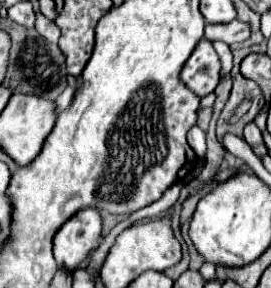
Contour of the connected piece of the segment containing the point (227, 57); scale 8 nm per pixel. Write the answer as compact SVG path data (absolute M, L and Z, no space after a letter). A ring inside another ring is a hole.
M217 41L213 45L215 45L215 51L221 57L221 77L227 77L231 73L231 69L233 69L233 53L231 53L231 49L229 49L227 43L219 43Z

